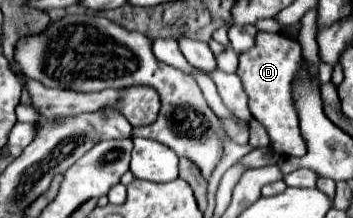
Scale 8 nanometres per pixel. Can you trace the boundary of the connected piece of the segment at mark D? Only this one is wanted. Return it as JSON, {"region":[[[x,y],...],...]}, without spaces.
{"region":[[[258,31],[254,49],[240,53],[240,65],[236,75],[242,79],[244,91],[248,95],[248,109],[252,117],[266,129],[270,137],[270,147],[284,157],[306,155],[306,141],[300,133],[298,111],[294,109],[294,79],[302,63],[300,43],[284,33],[264,33]]]}

